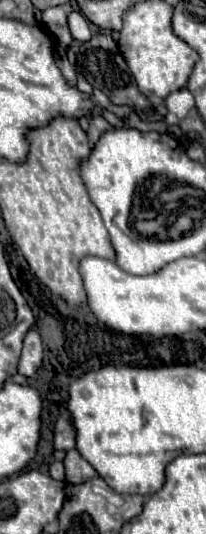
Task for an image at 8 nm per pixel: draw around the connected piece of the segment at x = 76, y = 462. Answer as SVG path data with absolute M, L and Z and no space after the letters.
M75 449L67 451L63 465L65 465L65 481L71 485L83 483L93 477L93 467Z

